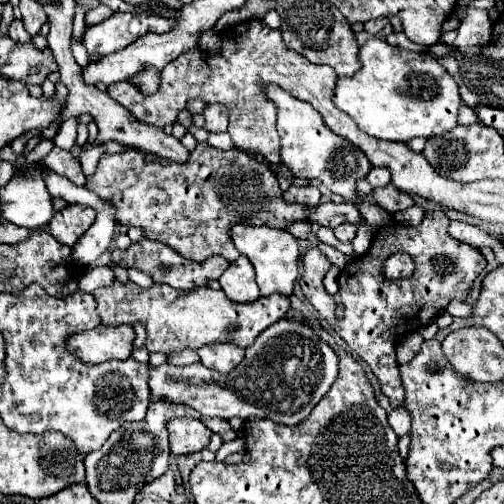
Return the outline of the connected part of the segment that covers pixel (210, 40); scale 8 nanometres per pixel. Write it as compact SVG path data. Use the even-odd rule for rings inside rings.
M207 30L207 32L201 34L201 38L199 38L199 48L201 50L217 52L219 46L221 46L221 42L219 42L219 34L215 30Z

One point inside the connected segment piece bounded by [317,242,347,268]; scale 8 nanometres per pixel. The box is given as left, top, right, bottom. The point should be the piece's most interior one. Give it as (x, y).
(335, 256)

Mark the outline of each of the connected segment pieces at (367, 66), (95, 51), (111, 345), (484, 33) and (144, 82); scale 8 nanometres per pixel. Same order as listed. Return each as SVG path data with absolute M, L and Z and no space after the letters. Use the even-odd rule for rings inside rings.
M369 38L359 52L363 68L351 78L339 78L333 102L347 112L357 126L379 140L407 142L415 136L433 138L457 126L459 86L435 58L424 52L411 52L391 46L381 38Z
M113 14L101 24L89 26L83 34L83 46L89 56L107 56L117 52L129 44L133 44L139 36L147 32L171 32L177 26L173 18L159 16L137 16L137 14Z
M97 326L93 330L85 330L85 332L69 336L65 346L83 364L95 366L115 358L117 360L129 358L133 338L135 338L135 332L129 326L123 326L123 328Z
M467 8L457 32L459 34L451 45L453 48L485 45L485 42L491 40L491 20L489 20L488 9Z
M149 68L133 78L129 78L129 82L137 84L141 88L141 92L155 92L157 90L157 84L159 84L159 70L155 68Z

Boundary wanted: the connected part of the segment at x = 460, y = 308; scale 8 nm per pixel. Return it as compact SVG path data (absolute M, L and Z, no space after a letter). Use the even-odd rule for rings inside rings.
M451 300L447 304L447 312L451 316L467 316L471 312L471 306L467 302L459 302L459 300Z

